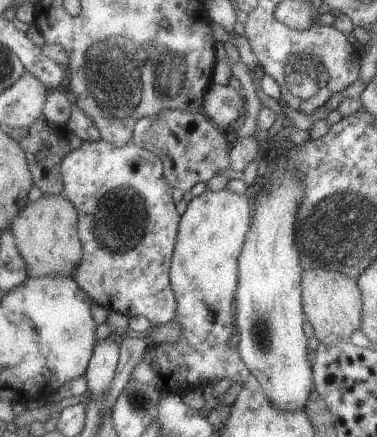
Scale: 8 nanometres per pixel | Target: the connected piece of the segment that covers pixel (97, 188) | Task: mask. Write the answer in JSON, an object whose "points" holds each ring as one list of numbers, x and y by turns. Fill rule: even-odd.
{"points":[[103,139,85,140,62,161,63,195,78,211,78,234,82,258,74,267,73,277,95,304,128,318,146,317,152,326,175,319,178,303,170,282,170,267,178,240,181,216,175,208,173,188,164,176,164,163,152,151,131,141,116,146]]}

